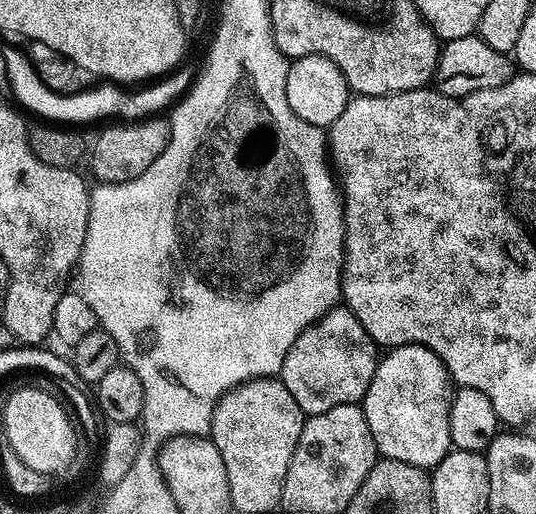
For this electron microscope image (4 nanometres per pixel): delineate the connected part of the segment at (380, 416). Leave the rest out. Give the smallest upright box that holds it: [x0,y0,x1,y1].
[363,345,453,469]

